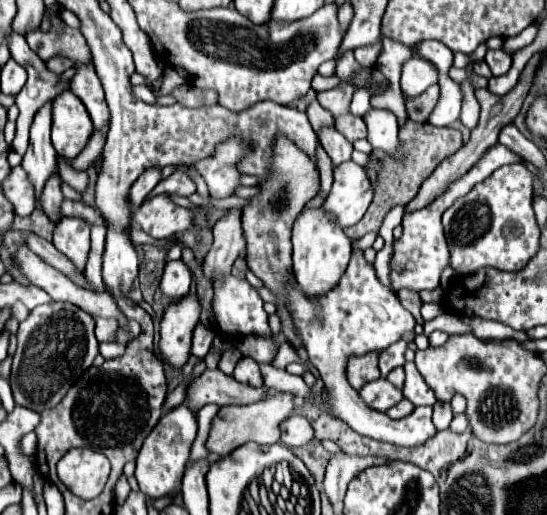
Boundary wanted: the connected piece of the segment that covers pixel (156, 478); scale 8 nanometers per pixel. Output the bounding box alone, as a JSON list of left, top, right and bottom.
[136,404,198,498]

